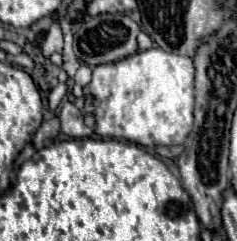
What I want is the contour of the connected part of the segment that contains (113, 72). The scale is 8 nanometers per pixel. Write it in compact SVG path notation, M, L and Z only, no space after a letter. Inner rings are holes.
M152 47L146 51L138 51L128 59L120 59L120 63L106 63L94 69L90 85L84 87L86 103L82 113L96 115L96 133L100 137L114 137L126 139L130 143L142 147L156 147L156 145L182 145L192 131L194 123L194 65L192 57L188 55L172 55L160 47ZM92 97L100 101L98 107L92 105Z

